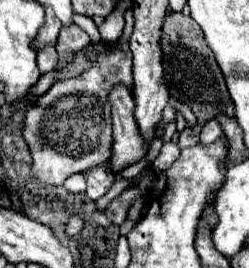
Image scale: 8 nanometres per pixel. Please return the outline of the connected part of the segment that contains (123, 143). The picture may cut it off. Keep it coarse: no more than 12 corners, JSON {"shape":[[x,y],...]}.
{"shape":[[126,84],[108,100],[114,128],[112,172],[144,158],[148,146],[132,118]]}

